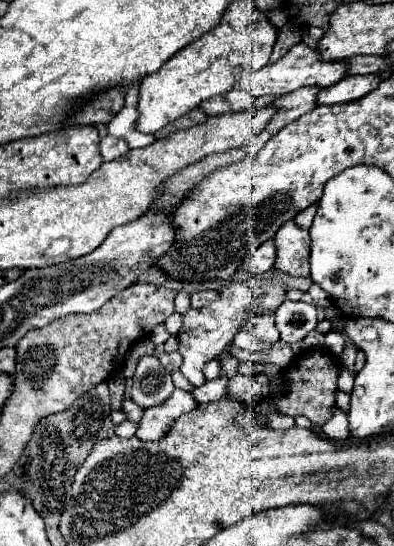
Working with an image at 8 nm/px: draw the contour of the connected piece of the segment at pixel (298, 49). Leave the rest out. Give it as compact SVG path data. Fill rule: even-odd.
M300 41L294 47L290 47L290 51L280 61L266 65L264 69L260 69L256 73L242 71L238 83L256 97L260 97L260 95L278 95L280 97L280 95L286 95L286 93L302 89L302 87L330 87L346 75L348 75L348 63L346 61L322 59L322 55L316 49L310 49L306 43Z

